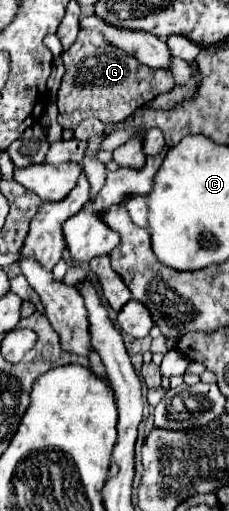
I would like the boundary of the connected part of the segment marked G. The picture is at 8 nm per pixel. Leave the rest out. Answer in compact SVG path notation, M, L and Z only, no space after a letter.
M81 29L77 41L63 53L65 75L59 87L59 123L63 129L75 129L85 117L97 117L103 123L127 119L135 109L147 105L161 93L175 87L169 69L151 69L141 65L129 53L113 47L101 33Z

